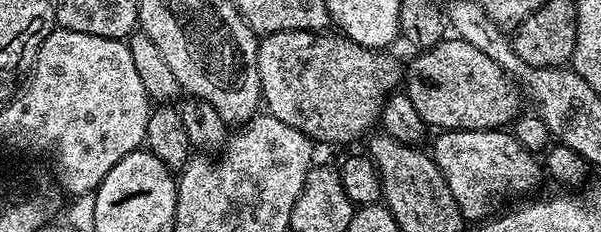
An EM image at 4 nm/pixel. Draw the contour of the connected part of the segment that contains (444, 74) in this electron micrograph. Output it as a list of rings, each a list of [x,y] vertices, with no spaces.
[[[447,38],[436,46],[419,51],[418,56],[410,64],[410,69],[404,72],[404,91],[412,102],[416,114],[420,114],[423,125],[434,127],[434,130],[488,130],[505,129],[513,125],[519,115],[518,96],[519,85],[511,80],[510,75],[503,70],[488,54],[476,50],[468,42],[457,38]]]

